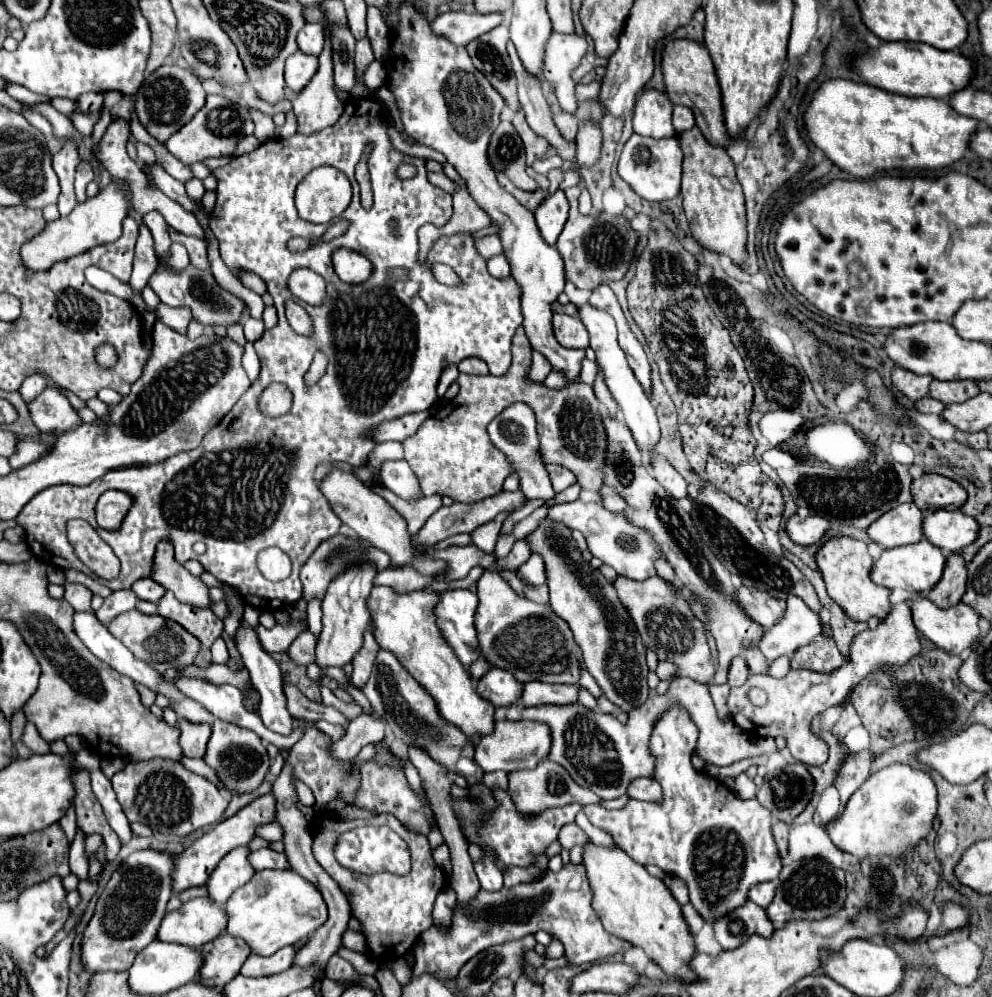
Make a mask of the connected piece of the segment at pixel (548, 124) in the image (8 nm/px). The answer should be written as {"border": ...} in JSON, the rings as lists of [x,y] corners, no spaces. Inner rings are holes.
{"border":[[[508,42],[508,54],[510,54],[510,60],[512,60],[512,68],[516,72],[516,78],[518,78],[518,98],[522,102],[522,108],[524,108],[524,114],[526,114],[526,120],[528,120],[530,128],[536,134],[544,136],[552,146],[556,146],[558,152],[560,152],[560,156],[564,160],[572,162],[572,168],[580,170],[580,166],[576,162],[576,144],[574,142],[566,142],[560,136],[560,132],[554,126],[554,122],[552,122],[550,106],[544,100],[544,96],[542,96],[542,86],[540,86],[542,80],[538,76],[530,74],[522,66],[522,62],[520,62],[520,58],[518,58],[516,48],[514,48],[512,42]]]}

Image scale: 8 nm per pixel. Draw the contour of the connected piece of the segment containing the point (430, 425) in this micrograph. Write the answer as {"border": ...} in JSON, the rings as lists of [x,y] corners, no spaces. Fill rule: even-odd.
{"border":[[[520,326],[512,338],[512,364],[508,368],[508,372],[504,376],[468,376],[468,374],[460,374],[458,376],[458,384],[460,384],[460,392],[454,400],[450,400],[442,410],[438,410],[434,416],[430,416],[428,420],[422,422],[422,426],[418,428],[416,434],[412,434],[410,438],[406,438],[402,442],[404,446],[404,460],[412,466],[418,482],[420,482],[420,490],[424,490],[424,496],[432,496],[432,494],[440,494],[440,496],[450,496],[454,502],[480,502],[488,496],[496,496],[502,492],[502,484],[504,478],[508,474],[514,474],[510,462],[506,460],[506,456],[492,446],[486,426],[508,406],[512,406],[514,402],[524,402],[532,408],[532,412],[536,414],[536,422],[538,422],[538,438],[540,438],[540,454],[542,460],[546,464],[560,464],[568,470],[572,470],[578,478],[580,488],[590,490],[600,494],[602,486],[604,486],[604,454],[606,454],[606,434],[604,434],[604,424],[602,424],[602,416],[600,416],[600,406],[598,400],[594,396],[594,390],[584,384],[584,382],[572,382],[570,386],[564,386],[562,390],[550,390],[544,384],[536,384],[526,380],[526,372],[530,368],[532,362],[532,346],[526,338],[524,328]]]}

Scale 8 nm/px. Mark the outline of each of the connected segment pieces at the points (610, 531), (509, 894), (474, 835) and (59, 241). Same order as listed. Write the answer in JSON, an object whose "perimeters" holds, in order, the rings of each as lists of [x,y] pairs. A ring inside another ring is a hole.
{"perimeters":[[[[576,500],[576,502],[558,504],[558,506],[550,508],[548,516],[556,522],[566,524],[572,530],[580,530],[584,534],[586,542],[588,542],[588,550],[592,552],[592,556],[596,556],[604,564],[612,566],[618,576],[632,578],[632,580],[644,580],[644,578],[650,578],[652,574],[656,574],[654,558],[660,556],[660,550],[658,550],[656,542],[652,540],[652,536],[646,530],[634,526],[622,514],[608,512],[598,502]]],[[[566,864],[560,872],[546,870],[538,880],[516,884],[514,888],[502,888],[498,892],[480,890],[472,902],[474,918],[468,918],[460,906],[456,906],[454,920],[448,932],[430,928],[420,934],[414,944],[416,962],[412,966],[414,974],[432,974],[442,980],[454,978],[472,956],[494,946],[504,944],[526,934],[536,934],[538,930],[556,936],[564,944],[564,956],[568,964],[594,964],[608,956],[620,954],[630,948],[628,942],[608,934],[592,908],[592,890],[582,864]]],[[[494,788],[494,794],[496,794],[496,800],[498,800],[498,808],[490,814],[490,818],[484,826],[478,824],[480,810],[470,798],[454,800],[454,810],[456,810],[456,816],[460,820],[464,836],[468,840],[476,842],[478,846],[492,846],[496,850],[496,854],[500,856],[500,860],[504,860],[504,864],[530,866],[532,856],[542,854],[558,838],[560,828],[564,824],[574,822],[574,816],[584,808],[582,804],[568,804],[568,806],[562,806],[562,808],[548,808],[538,816],[520,816],[516,812],[516,808],[512,806],[512,800],[508,798],[508,792],[502,792],[502,790]]],[[[110,182],[96,198],[88,198],[84,204],[78,204],[72,210],[72,214],[58,218],[54,222],[46,222],[44,230],[20,248],[24,266],[28,266],[30,270],[48,270],[52,264],[60,260],[78,256],[100,244],[114,242],[122,232],[122,220],[128,216],[130,204],[132,196],[128,194],[128,190],[124,186],[116,186],[116,182]]]]}

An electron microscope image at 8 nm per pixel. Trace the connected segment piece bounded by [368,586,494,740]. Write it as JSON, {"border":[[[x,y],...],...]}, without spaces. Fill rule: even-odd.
{"border":[[[374,586],[368,598],[368,608],[376,624],[374,638],[382,648],[394,652],[412,678],[428,690],[446,722],[460,728],[470,740],[474,740],[474,736],[492,734],[494,706],[478,696],[476,682],[456,658],[448,642],[444,642],[444,636],[436,626],[436,616],[432,614],[432,606],[436,606],[434,592],[416,590],[410,594],[396,594],[388,586]]]}

